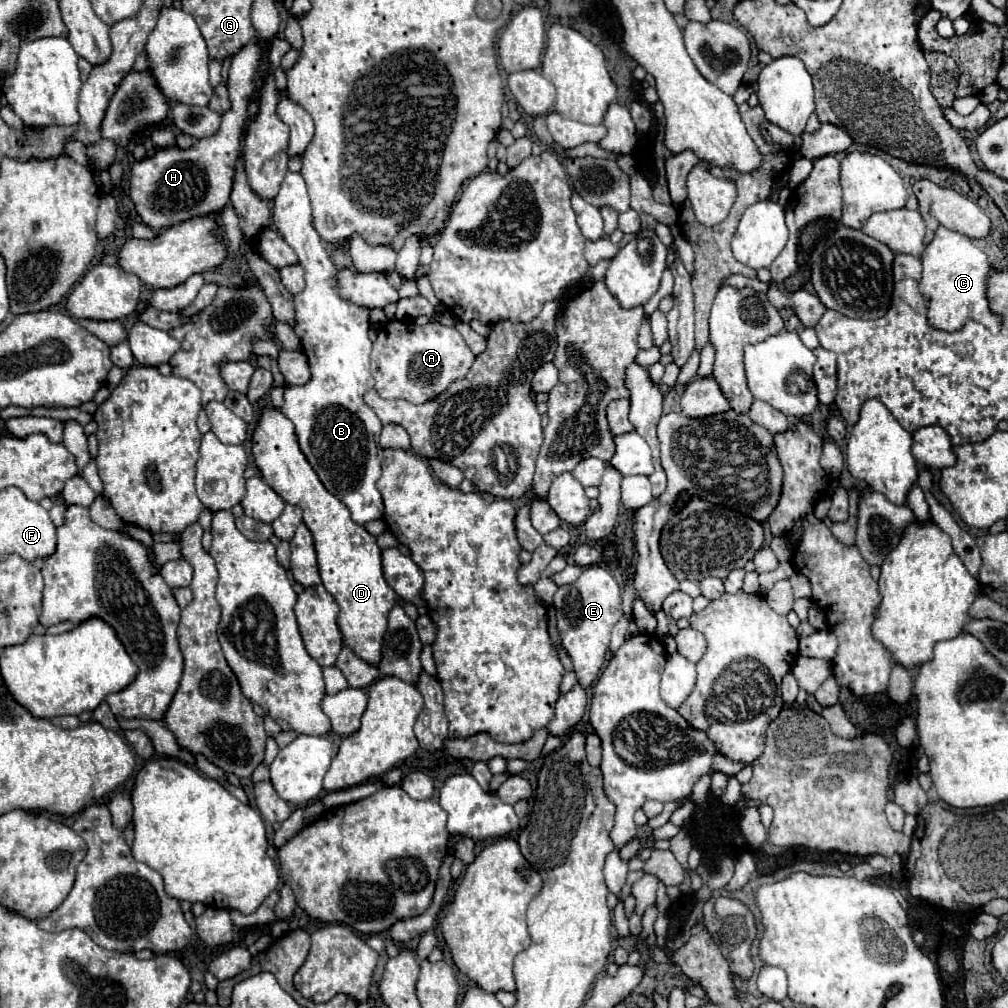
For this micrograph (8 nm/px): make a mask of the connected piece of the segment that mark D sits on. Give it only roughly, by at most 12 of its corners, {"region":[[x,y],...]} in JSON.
{"region":[[265,408],[253,432],[263,480],[303,510],[343,644],[381,662],[397,602],[375,538],[351,520]]}

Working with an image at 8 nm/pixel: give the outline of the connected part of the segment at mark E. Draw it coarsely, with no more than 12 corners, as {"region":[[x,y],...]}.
{"region":[[607,566],[583,568],[553,604],[563,648],[589,688],[623,616]]}

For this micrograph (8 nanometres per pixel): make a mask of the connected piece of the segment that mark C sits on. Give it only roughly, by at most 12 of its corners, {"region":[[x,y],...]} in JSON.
{"region":[[939,226],[919,290],[929,324],[977,320],[997,332],[985,278],[991,262],[967,236]]}

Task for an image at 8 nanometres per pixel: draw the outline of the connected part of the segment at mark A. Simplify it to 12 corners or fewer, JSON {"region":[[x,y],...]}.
{"region":[[393,320],[373,342],[381,398],[425,404],[475,354],[455,328]]}

